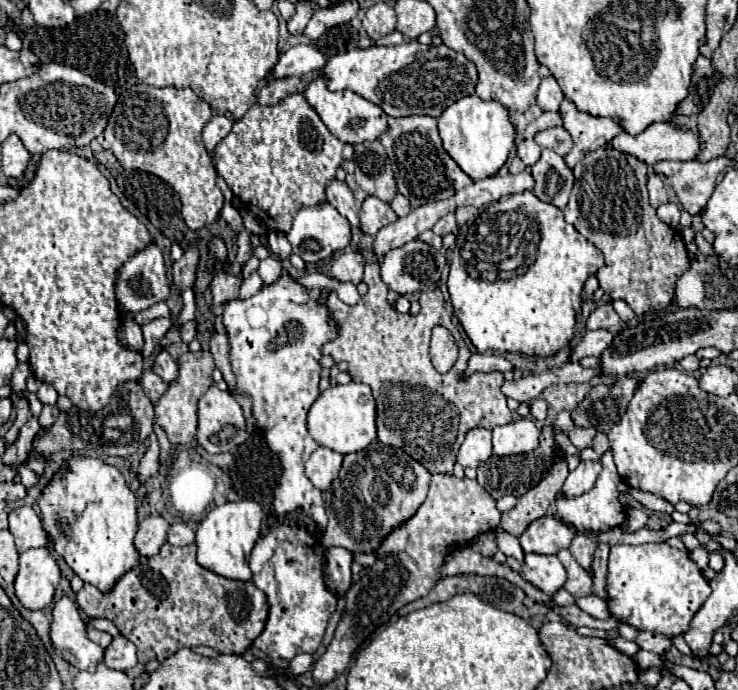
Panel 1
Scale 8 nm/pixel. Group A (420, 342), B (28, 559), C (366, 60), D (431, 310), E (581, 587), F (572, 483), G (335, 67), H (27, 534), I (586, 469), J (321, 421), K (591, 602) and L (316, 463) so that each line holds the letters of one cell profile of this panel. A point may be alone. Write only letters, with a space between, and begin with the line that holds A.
A D
B
C G
E
F I
H
J
K
L

